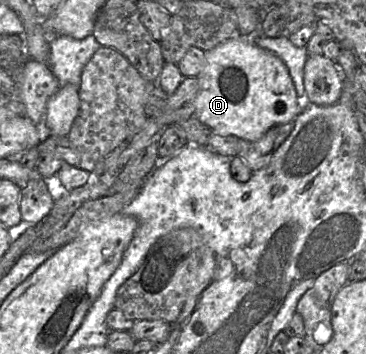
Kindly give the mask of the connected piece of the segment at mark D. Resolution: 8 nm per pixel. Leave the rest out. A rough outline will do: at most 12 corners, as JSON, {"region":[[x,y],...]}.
{"region":[[240,37],[205,52],[195,115],[257,141],[294,122],[277,55]]}

